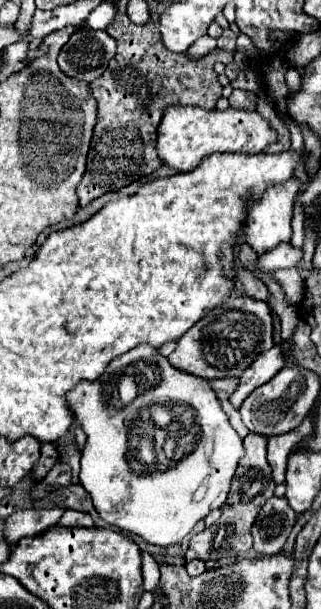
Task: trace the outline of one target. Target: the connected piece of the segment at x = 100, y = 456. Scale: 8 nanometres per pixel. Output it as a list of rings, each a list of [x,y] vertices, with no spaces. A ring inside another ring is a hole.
[[[139,345],[125,353],[121,359],[111,361],[105,375],[99,381],[83,381],[75,391],[67,393],[67,403],[75,413],[75,425],[81,425],[87,433],[87,443],[81,451],[79,481],[91,495],[93,507],[97,509],[99,517],[109,525],[135,533],[147,543],[169,547],[179,543],[199,519],[203,519],[213,509],[221,509],[221,505],[227,501],[233,473],[245,453],[243,439],[229,423],[229,417],[221,409],[219,399],[211,389],[209,381],[171,367],[169,361],[157,353],[157,349],[149,345]],[[141,361],[147,365],[157,365],[161,373],[127,373],[129,367]],[[123,379],[131,379],[135,383],[137,393],[129,403],[121,401],[119,397],[119,383]],[[153,403],[165,407],[183,407],[183,435],[181,441],[175,441],[175,453],[165,453],[165,457],[155,457],[155,463],[149,463],[149,445],[153,447],[153,439],[147,431],[137,431],[137,421],[141,417],[141,411],[147,411],[147,407]]]

